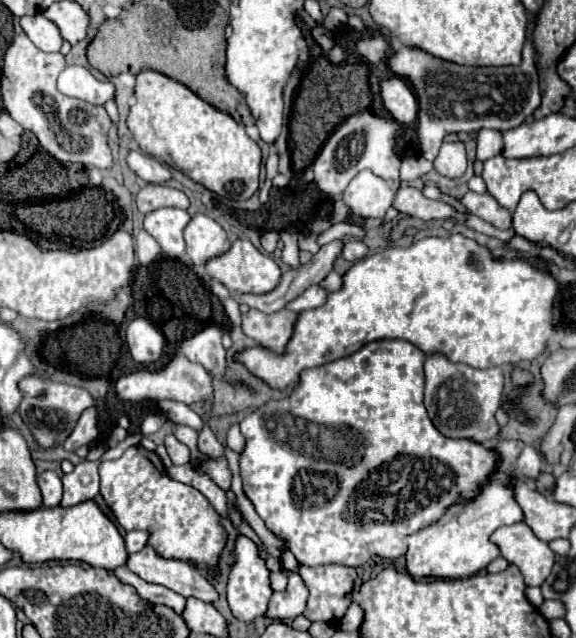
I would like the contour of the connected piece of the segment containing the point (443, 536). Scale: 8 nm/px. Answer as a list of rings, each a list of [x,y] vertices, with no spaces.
[[[511,439],[491,441],[487,447],[497,451],[497,467],[491,473],[489,481],[479,487],[479,495],[469,501],[455,503],[447,507],[443,517],[407,537],[407,571],[411,577],[443,577],[443,579],[463,579],[483,571],[495,557],[499,557],[499,547],[489,541],[491,533],[497,527],[513,525],[523,521],[523,511],[515,501],[513,477],[537,479],[541,475],[541,457],[539,453],[523,443]]]

